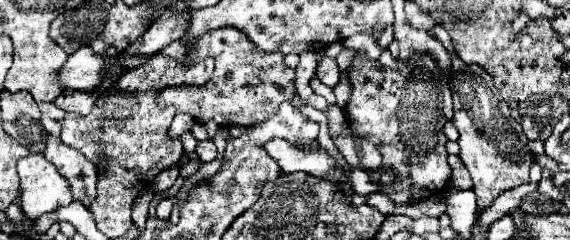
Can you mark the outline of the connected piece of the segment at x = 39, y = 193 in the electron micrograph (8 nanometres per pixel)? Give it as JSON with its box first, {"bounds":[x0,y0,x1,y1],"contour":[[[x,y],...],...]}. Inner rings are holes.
{"bounds":[18,155,72,221],"contour":[[[28,155],[20,159],[18,173],[22,181],[20,205],[30,221],[72,201],[70,185],[44,155]]]}

